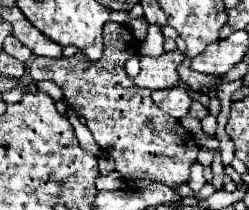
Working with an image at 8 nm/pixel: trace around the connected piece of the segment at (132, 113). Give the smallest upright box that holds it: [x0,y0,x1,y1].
[30,24,198,189]

